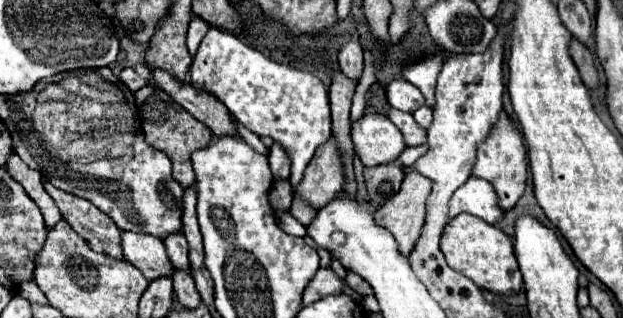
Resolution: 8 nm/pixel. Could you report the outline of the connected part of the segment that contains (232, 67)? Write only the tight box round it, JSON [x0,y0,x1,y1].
[191,27,331,227]

